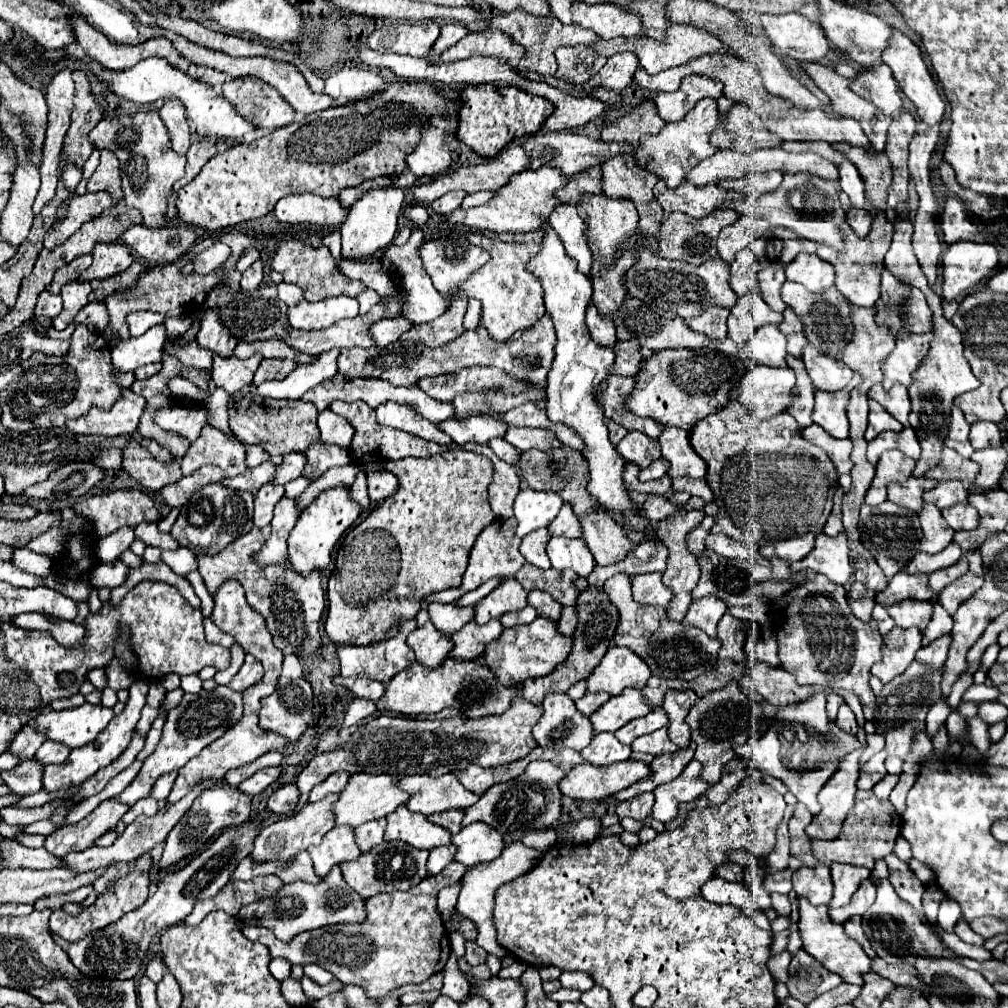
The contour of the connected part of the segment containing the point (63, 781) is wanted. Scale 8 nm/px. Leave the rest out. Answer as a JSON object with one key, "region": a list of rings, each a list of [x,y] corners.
{"region":[[[133,681],[133,685],[129,687],[129,701],[127,701],[127,707],[121,715],[113,717],[109,727],[105,731],[101,731],[101,735],[97,735],[97,739],[93,743],[87,743],[85,747],[77,747],[77,749],[71,749],[71,755],[67,757],[65,763],[61,765],[47,765],[43,769],[43,789],[47,793],[57,793],[57,791],[69,791],[73,787],[81,785],[85,780],[89,779],[91,775],[95,775],[101,767],[109,765],[113,759],[117,759],[129,745],[131,741],[131,733],[139,721],[139,713],[145,705],[145,695],[147,695],[147,683],[143,681]]]}

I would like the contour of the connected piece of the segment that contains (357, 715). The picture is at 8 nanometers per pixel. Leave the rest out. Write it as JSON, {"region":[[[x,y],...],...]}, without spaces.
{"region":[[[353,699],[345,711],[345,721],[343,721],[343,727],[351,727],[355,723],[359,723],[361,719],[365,717],[371,717],[377,713],[377,707],[373,701],[367,701],[367,699]]]}

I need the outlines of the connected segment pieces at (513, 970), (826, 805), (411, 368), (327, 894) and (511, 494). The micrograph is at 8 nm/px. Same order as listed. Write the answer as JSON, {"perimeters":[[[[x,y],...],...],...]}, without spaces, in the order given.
{"perimeters":[[[[515,961],[511,967],[507,967],[507,969],[503,967],[503,969],[501,969],[501,973],[499,973],[499,977],[501,977],[501,979],[507,979],[507,977],[509,977],[509,979],[513,979],[513,977],[515,977],[515,979],[519,979],[519,977],[521,977],[521,973],[523,973],[527,967],[529,967],[529,965],[523,965],[523,963]]],[[[859,728],[857,733],[857,741],[861,743],[859,749],[853,749],[851,753],[847,753],[841,761],[839,761],[839,769],[829,777],[829,783],[825,783],[825,787],[819,791],[819,803],[821,803],[821,813],[812,819],[811,823],[807,825],[807,835],[809,837],[821,837],[821,839],[833,839],[839,837],[841,833],[841,825],[845,821],[845,815],[853,809],[855,803],[855,791],[857,791],[857,779],[859,779],[859,757],[867,747],[865,741],[865,731]]],[[[545,315],[535,327],[525,329],[509,337],[507,341],[497,341],[487,335],[487,331],[479,325],[477,329],[467,329],[463,335],[457,339],[433,349],[425,347],[423,343],[413,343],[413,341],[397,341],[391,343],[389,347],[349,347],[341,351],[337,365],[339,371],[345,373],[349,379],[351,377],[375,377],[375,379],[385,379],[393,385],[409,387],[417,385],[425,377],[433,375],[451,375],[467,367],[499,367],[507,375],[511,375],[517,381],[529,381],[535,385],[543,385],[547,371],[553,363],[553,347],[555,347],[555,331],[549,315]]],[[[333,867],[319,885],[297,881],[291,885],[283,885],[283,889],[273,899],[265,899],[265,901],[257,901],[257,903],[241,907],[239,919],[249,925],[263,925],[271,929],[277,939],[289,941],[301,931],[325,927],[331,923],[363,923],[365,901],[351,887],[347,887],[345,879],[341,879],[341,869]]],[[[465,445],[461,449],[471,449],[471,451],[479,453],[479,455],[485,455],[487,459],[491,459],[493,469],[495,469],[494,479],[489,485],[488,493],[491,509],[493,509],[493,513],[497,517],[505,517],[505,519],[511,517],[513,515],[511,505],[513,505],[513,501],[515,501],[515,497],[517,497],[517,493],[521,489],[519,487],[521,479],[519,479],[515,467],[505,463],[505,461],[501,461],[491,451],[491,447],[487,447],[487,445]]]]}

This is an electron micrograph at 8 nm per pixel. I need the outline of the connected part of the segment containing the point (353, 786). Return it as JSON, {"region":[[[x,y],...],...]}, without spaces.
{"region":[[[357,773],[349,779],[347,787],[341,791],[339,799],[333,803],[333,815],[335,825],[347,825],[347,827],[359,827],[365,821],[387,817],[393,809],[403,805],[409,799],[405,791],[401,791],[395,785],[395,777],[391,775],[369,775],[369,773]]]}

